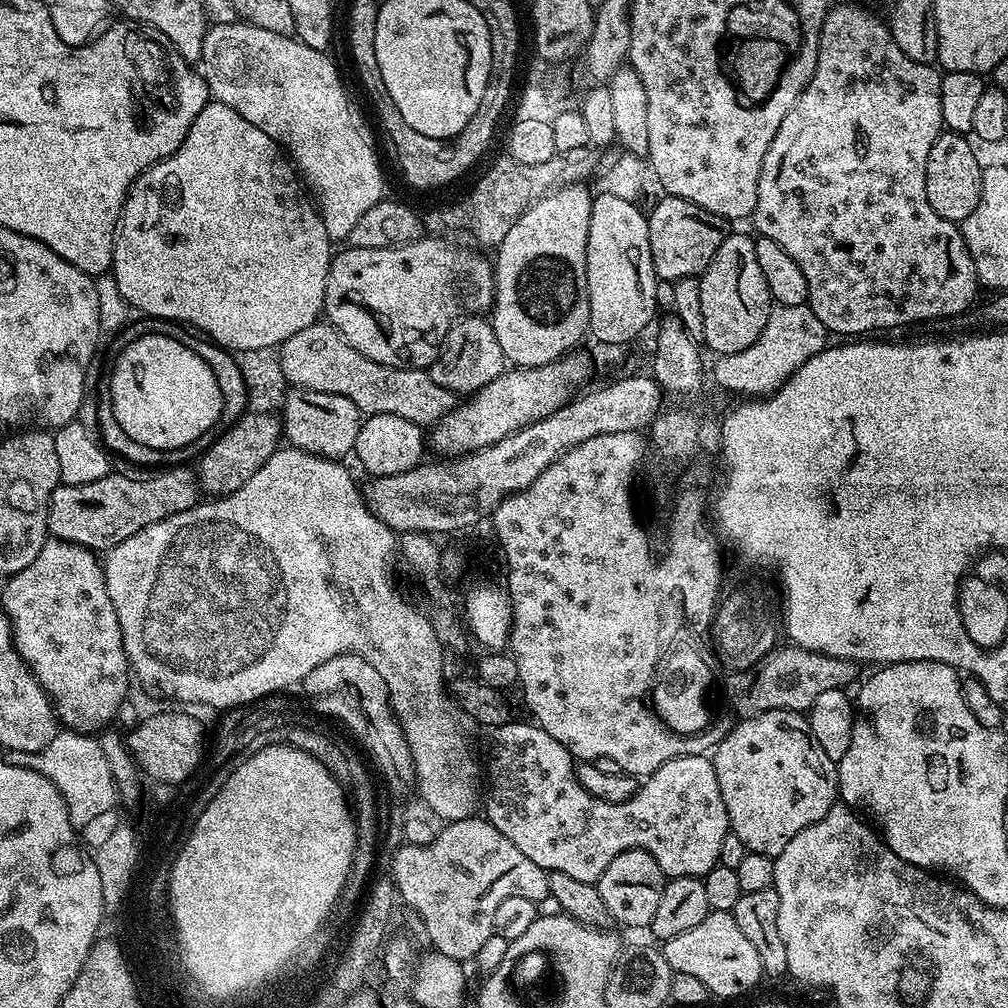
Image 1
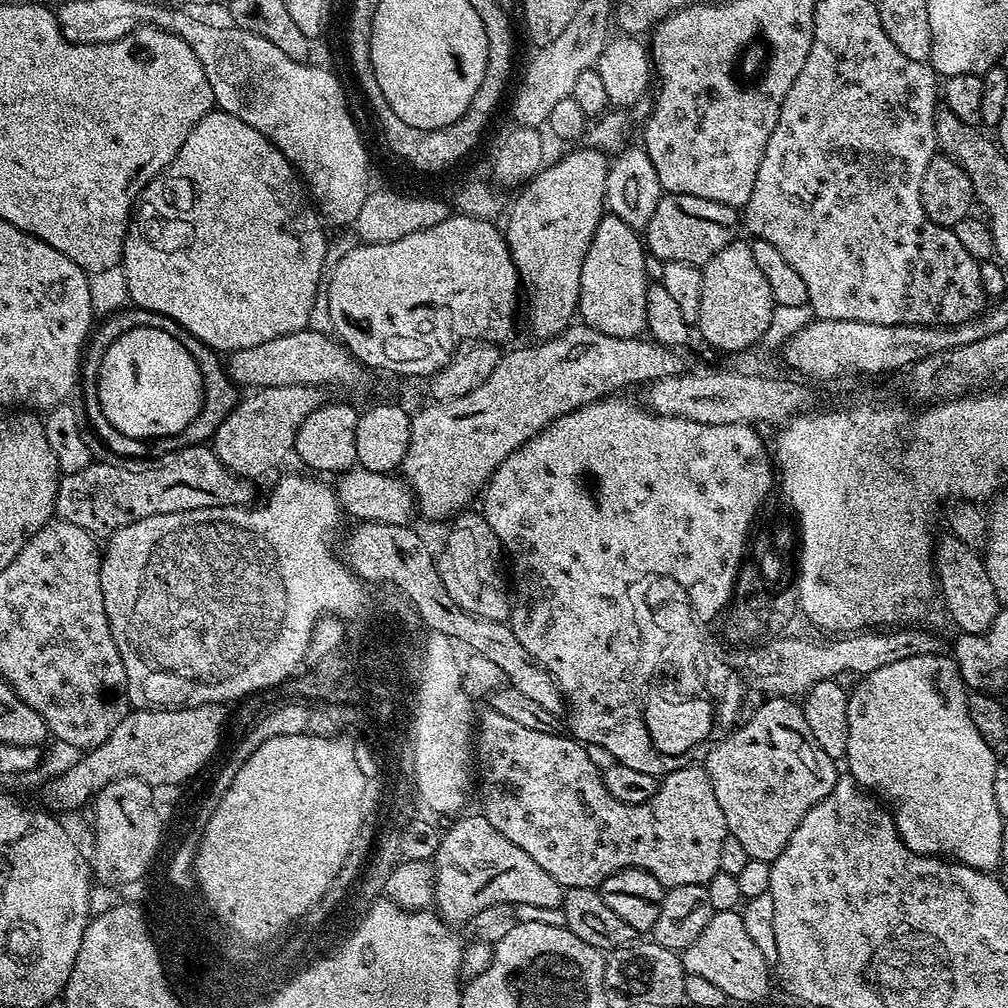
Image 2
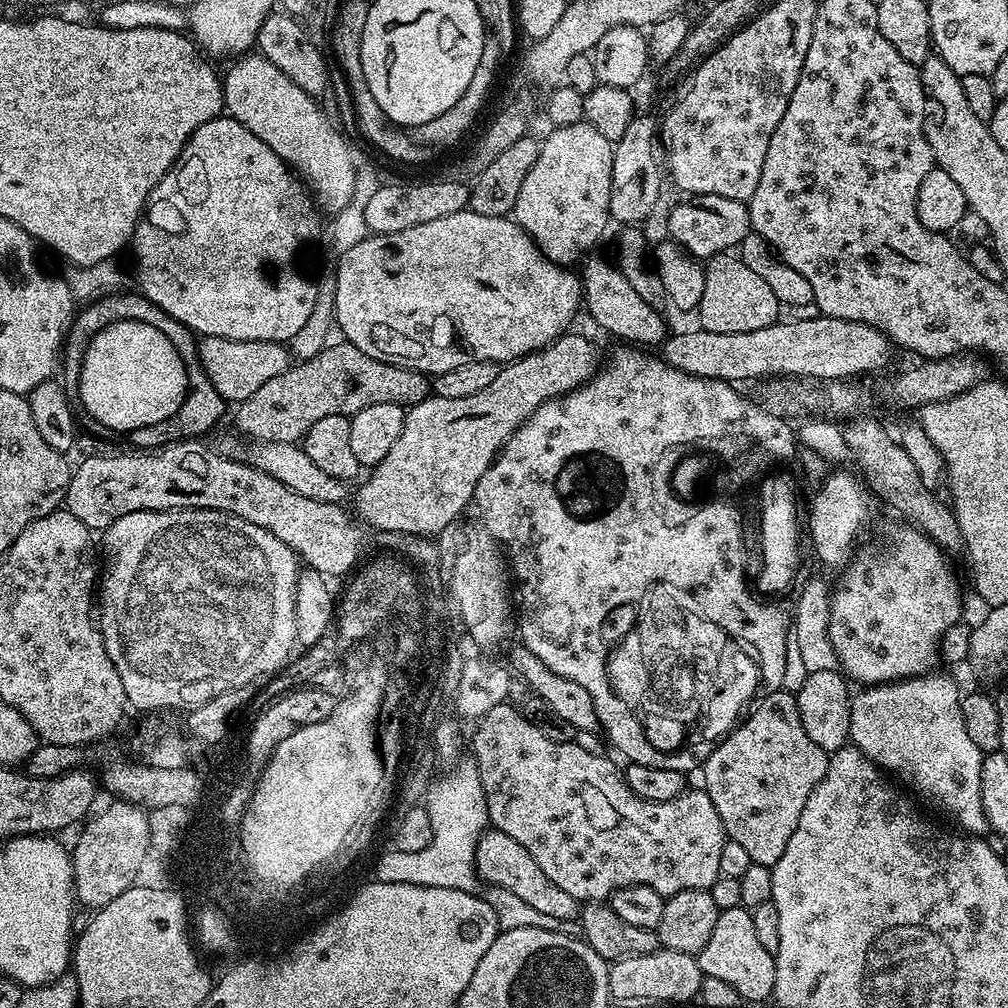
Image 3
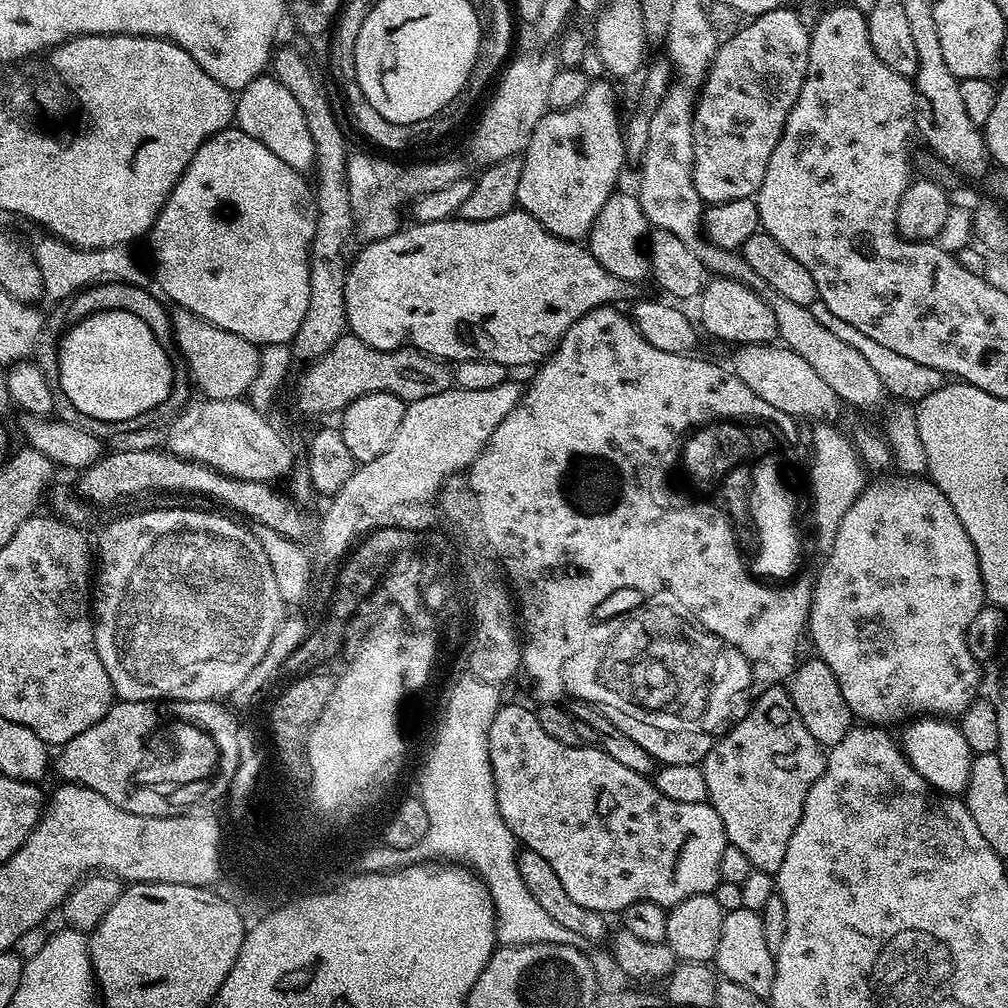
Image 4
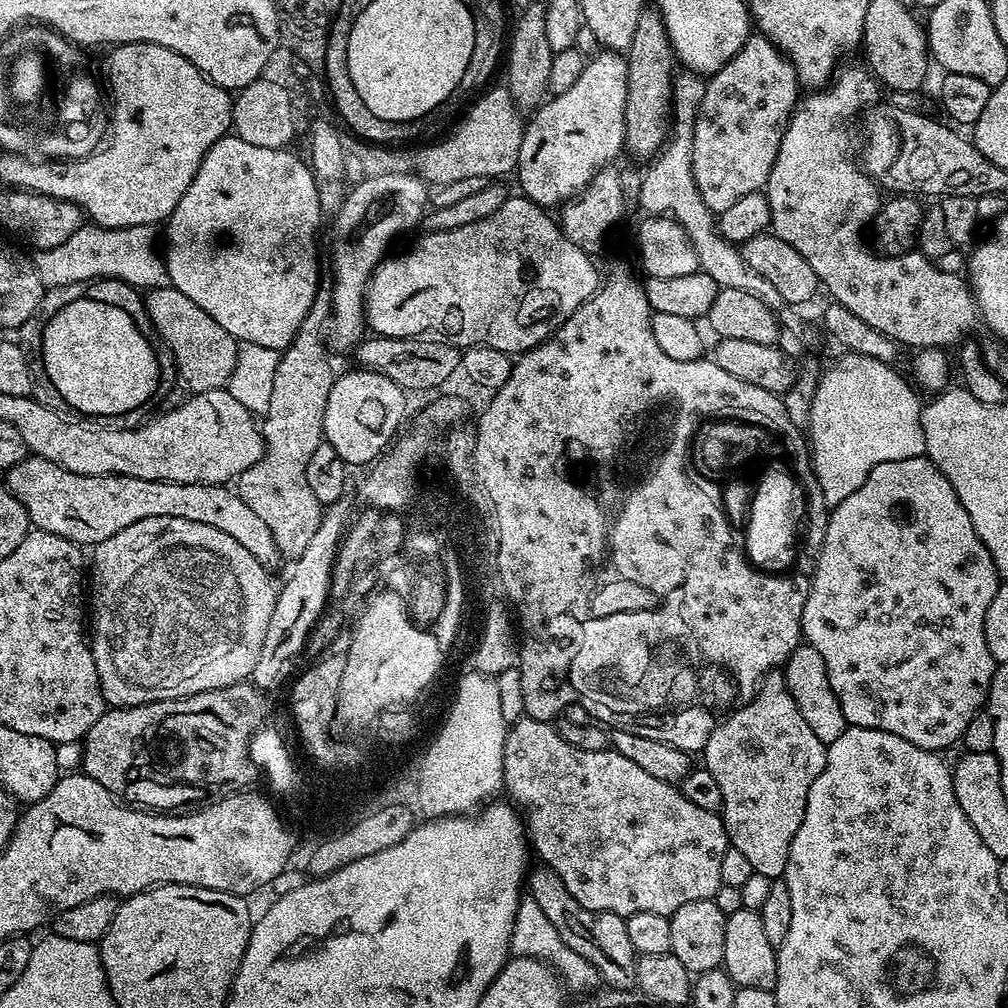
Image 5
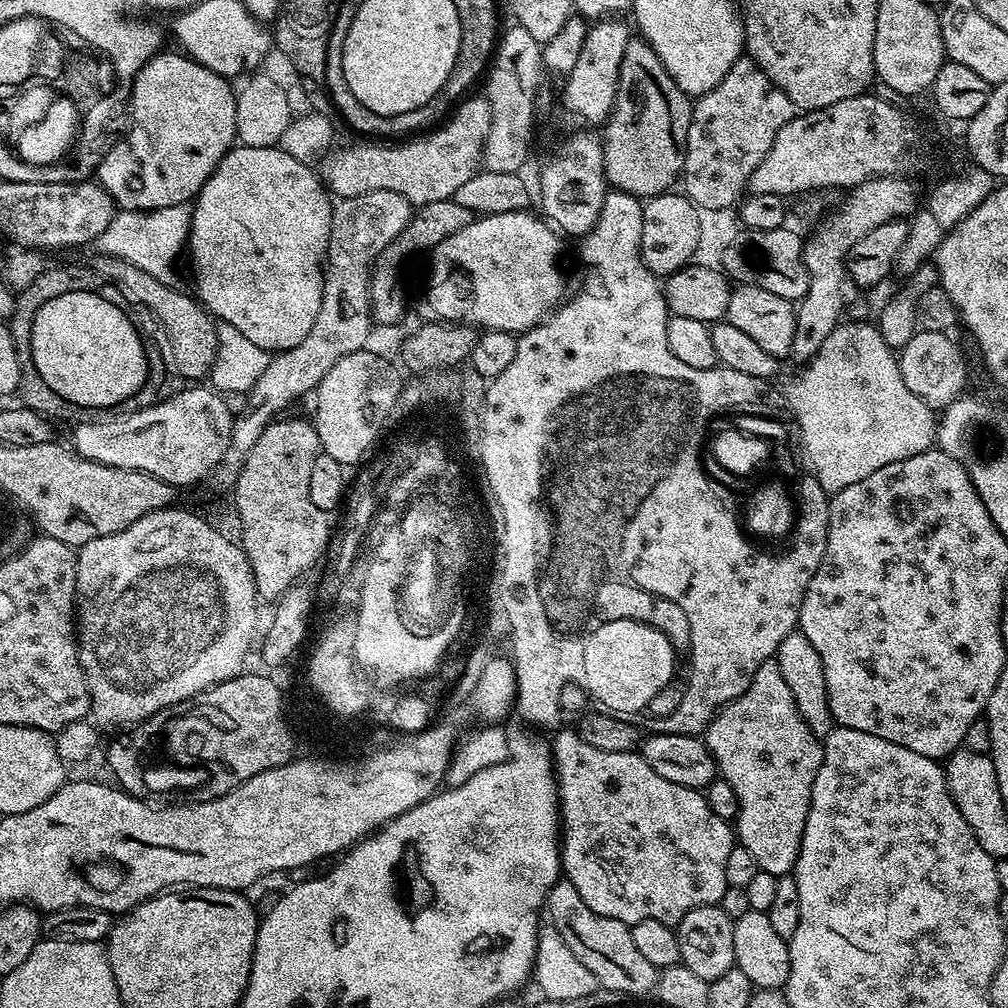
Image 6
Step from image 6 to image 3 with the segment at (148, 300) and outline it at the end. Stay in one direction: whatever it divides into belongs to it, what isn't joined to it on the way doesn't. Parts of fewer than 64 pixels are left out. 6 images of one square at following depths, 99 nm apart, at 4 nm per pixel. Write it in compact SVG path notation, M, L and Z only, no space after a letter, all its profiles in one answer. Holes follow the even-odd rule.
M206 336L199 341L202 370L210 378L210 386L226 402L239 402L250 398L270 378L278 378L290 366L290 352L279 340L235 340Z

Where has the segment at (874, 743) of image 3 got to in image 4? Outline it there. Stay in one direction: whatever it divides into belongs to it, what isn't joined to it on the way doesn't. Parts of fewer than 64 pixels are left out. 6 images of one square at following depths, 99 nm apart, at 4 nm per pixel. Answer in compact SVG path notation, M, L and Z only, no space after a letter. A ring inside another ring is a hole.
M917 717L913 719L900 737L901 751L911 765L939 792L960 794L968 784L973 753L962 736L959 727L941 717Z

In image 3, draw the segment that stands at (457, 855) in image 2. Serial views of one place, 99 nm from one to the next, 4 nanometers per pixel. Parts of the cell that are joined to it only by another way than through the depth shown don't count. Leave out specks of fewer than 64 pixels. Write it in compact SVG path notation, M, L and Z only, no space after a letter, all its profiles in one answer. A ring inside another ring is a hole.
M488 830L481 835L476 844L476 871L481 881L489 880L489 885L510 890L510 894L518 894L522 902L534 906L541 914L563 920L575 920L580 915L581 901L566 894L566 890L561 890L555 882L550 882L550 878L542 874L542 866L530 858L530 850L514 842L510 834Z

